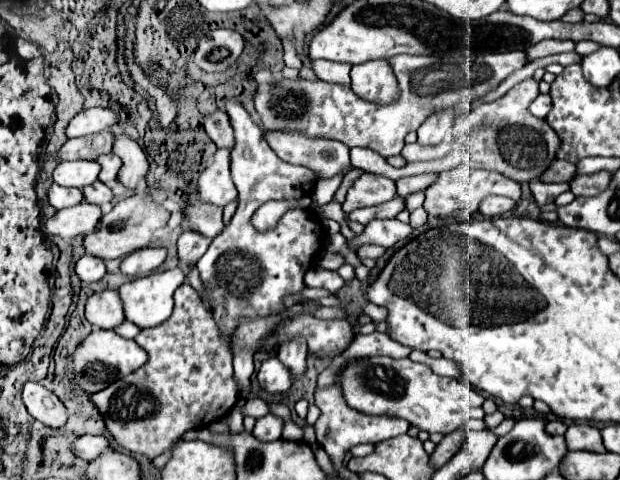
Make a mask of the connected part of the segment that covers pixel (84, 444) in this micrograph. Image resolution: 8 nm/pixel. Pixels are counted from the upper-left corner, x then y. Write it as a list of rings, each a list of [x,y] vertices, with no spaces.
[[[82,435],[76,443],[74,443],[74,453],[84,459],[84,461],[92,461],[96,459],[104,449],[110,447],[110,441],[106,437],[94,437],[94,435]]]

